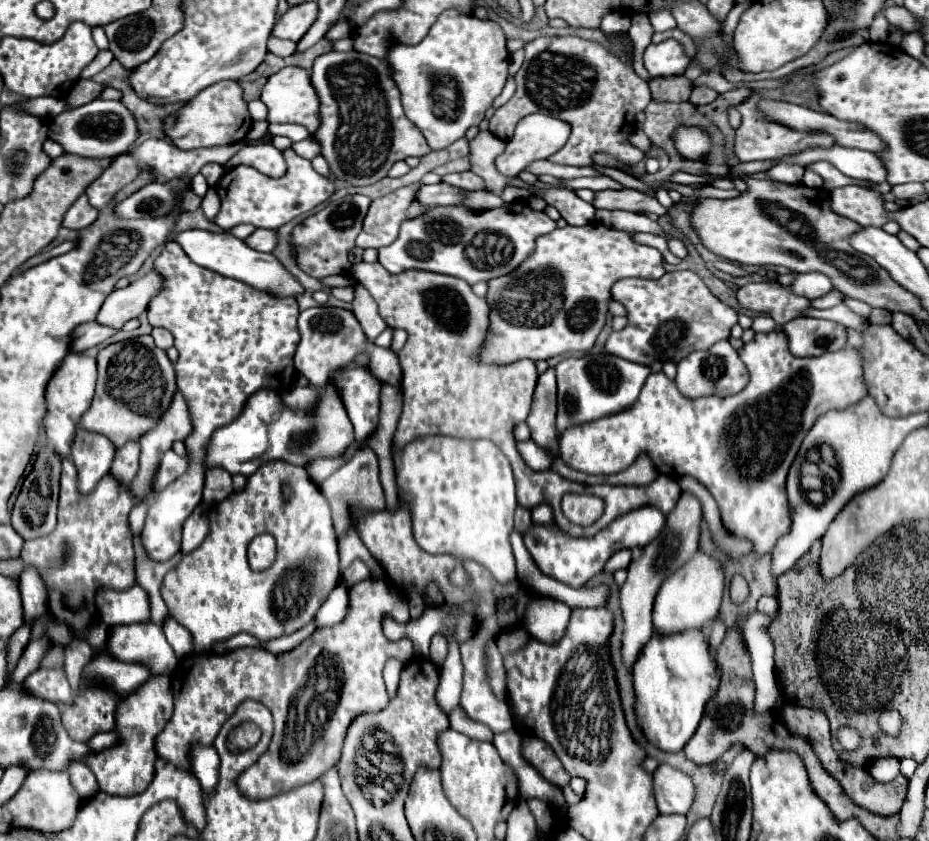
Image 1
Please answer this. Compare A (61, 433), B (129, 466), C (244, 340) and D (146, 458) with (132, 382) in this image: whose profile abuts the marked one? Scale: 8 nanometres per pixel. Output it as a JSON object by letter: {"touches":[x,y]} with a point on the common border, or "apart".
{"A":{"touches":[94,391]},"B":{"touches":[127,441]},"C":{"touches":[175,376]},"D":{"touches":[160,415]}}

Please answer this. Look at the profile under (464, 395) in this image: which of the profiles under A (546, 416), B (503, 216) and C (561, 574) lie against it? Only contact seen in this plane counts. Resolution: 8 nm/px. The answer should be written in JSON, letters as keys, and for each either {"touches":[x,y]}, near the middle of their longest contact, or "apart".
{"A":{"touches":[532,397]},"B":{"touches":[423,269]},"C":{"touches":[611,522]}}

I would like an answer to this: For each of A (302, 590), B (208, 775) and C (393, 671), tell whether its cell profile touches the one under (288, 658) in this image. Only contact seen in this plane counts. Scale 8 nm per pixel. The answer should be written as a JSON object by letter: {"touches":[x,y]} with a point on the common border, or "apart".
{"A":{"touches":[202,650]},"B":{"touches":[190,753]},"C":{"touches":[382,674]}}

